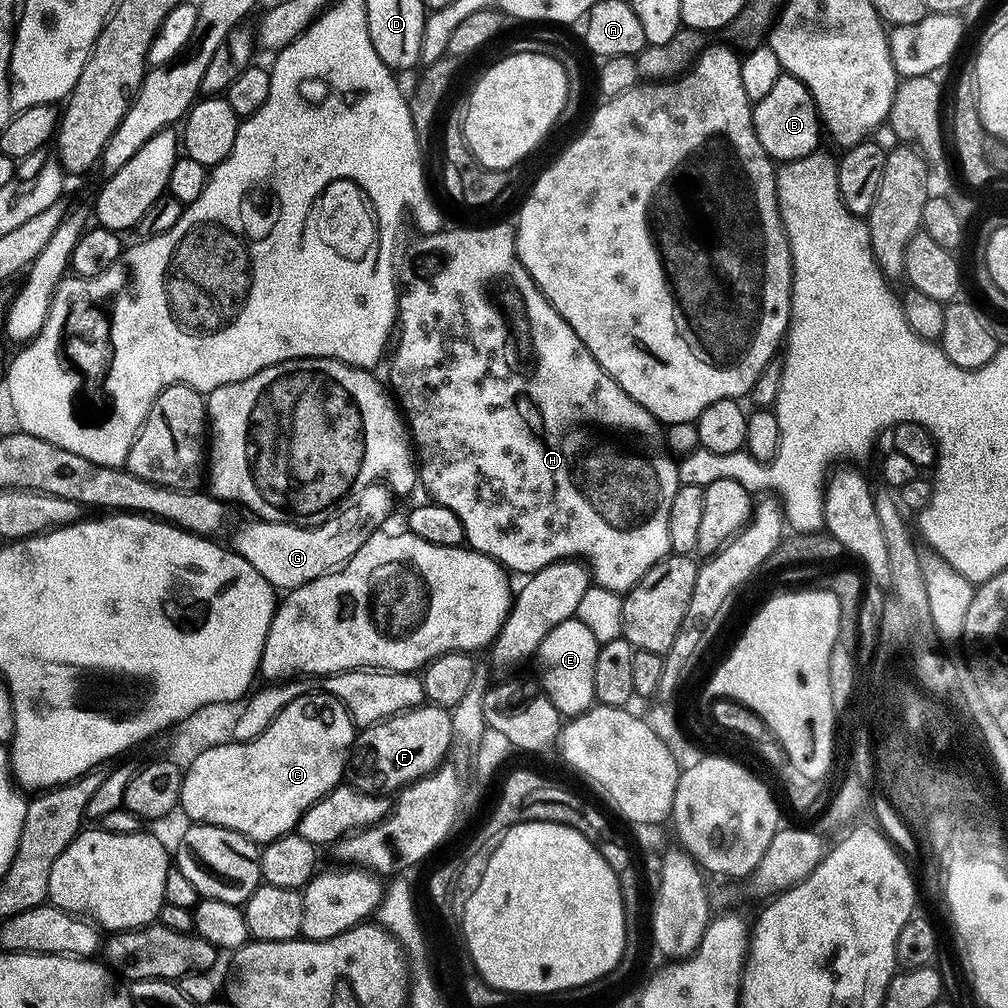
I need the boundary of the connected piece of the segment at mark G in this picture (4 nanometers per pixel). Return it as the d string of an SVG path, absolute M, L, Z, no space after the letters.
M372 484L351 494L345 500L344 507L319 528L295 528L293 524L267 524L265 520L256 518L251 521L253 524L242 525L230 544L235 552L246 558L246 562L250 562L250 566L254 566L254 570L258 570L258 574L262 574L262 578L266 578L266 582L272 584L273 588L277 590L301 588L303 584L314 582L348 564L350 558L354 558L354 554L358 554L358 550L366 546L368 539L387 525L384 523L388 520L388 514L394 510L394 502L396 502L395 495L387 485Z

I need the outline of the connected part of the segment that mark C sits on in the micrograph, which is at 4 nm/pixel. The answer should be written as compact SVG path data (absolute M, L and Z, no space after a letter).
M305 694L290 702L256 740L245 744L233 742L202 754L184 772L180 808L189 816L189 821L234 830L261 846L293 835L299 829L300 819L318 801L332 795L345 783L344 767L347 764L349 767L350 753L358 735L358 726L344 703L327 694L319 695Z

